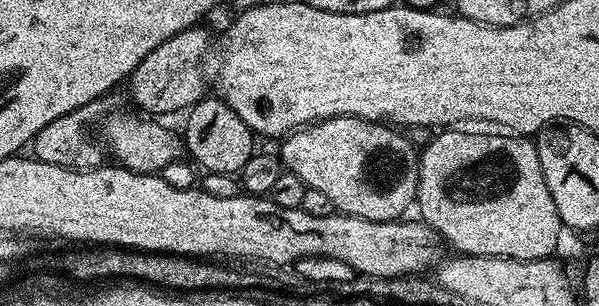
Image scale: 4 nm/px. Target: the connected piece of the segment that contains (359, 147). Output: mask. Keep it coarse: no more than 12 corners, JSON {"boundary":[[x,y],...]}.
{"boundary":[[332,116],[290,132],[282,165],[338,213],[400,220],[417,198],[404,131]]}

